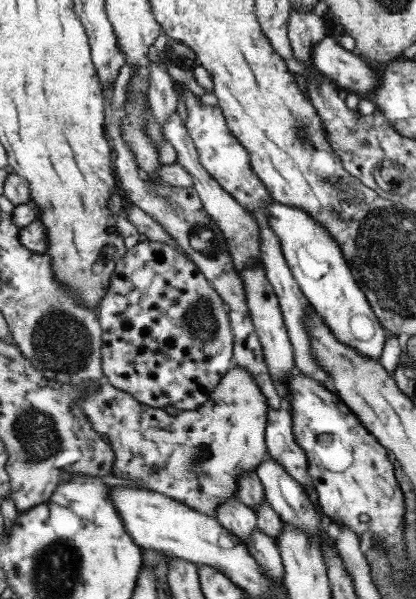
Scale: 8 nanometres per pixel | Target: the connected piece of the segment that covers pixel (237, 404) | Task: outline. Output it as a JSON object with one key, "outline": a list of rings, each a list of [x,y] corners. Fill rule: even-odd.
{"outline":[[[234,364],[221,376],[207,402],[192,410],[178,411],[175,415],[169,415],[161,408],[146,406],[105,381],[95,394],[78,397],[74,402],[113,451],[114,460],[110,469],[113,476],[137,481],[144,490],[175,499],[209,517],[216,515],[218,505],[234,497],[238,475],[245,471],[253,472],[267,456],[264,444],[268,408],[266,397],[259,392],[249,372]]]}

